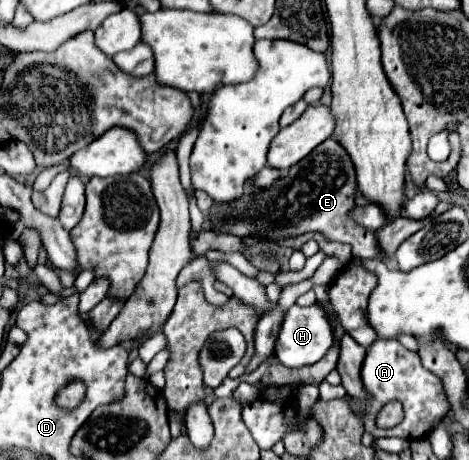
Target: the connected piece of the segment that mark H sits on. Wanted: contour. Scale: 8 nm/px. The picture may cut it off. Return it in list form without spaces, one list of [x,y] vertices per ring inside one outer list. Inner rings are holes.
[[[295,304],[285,314],[285,320],[275,344],[275,356],[289,368],[301,368],[301,366],[319,362],[331,346],[333,346],[333,326],[325,310],[319,304],[313,304],[307,308],[301,308]]]

